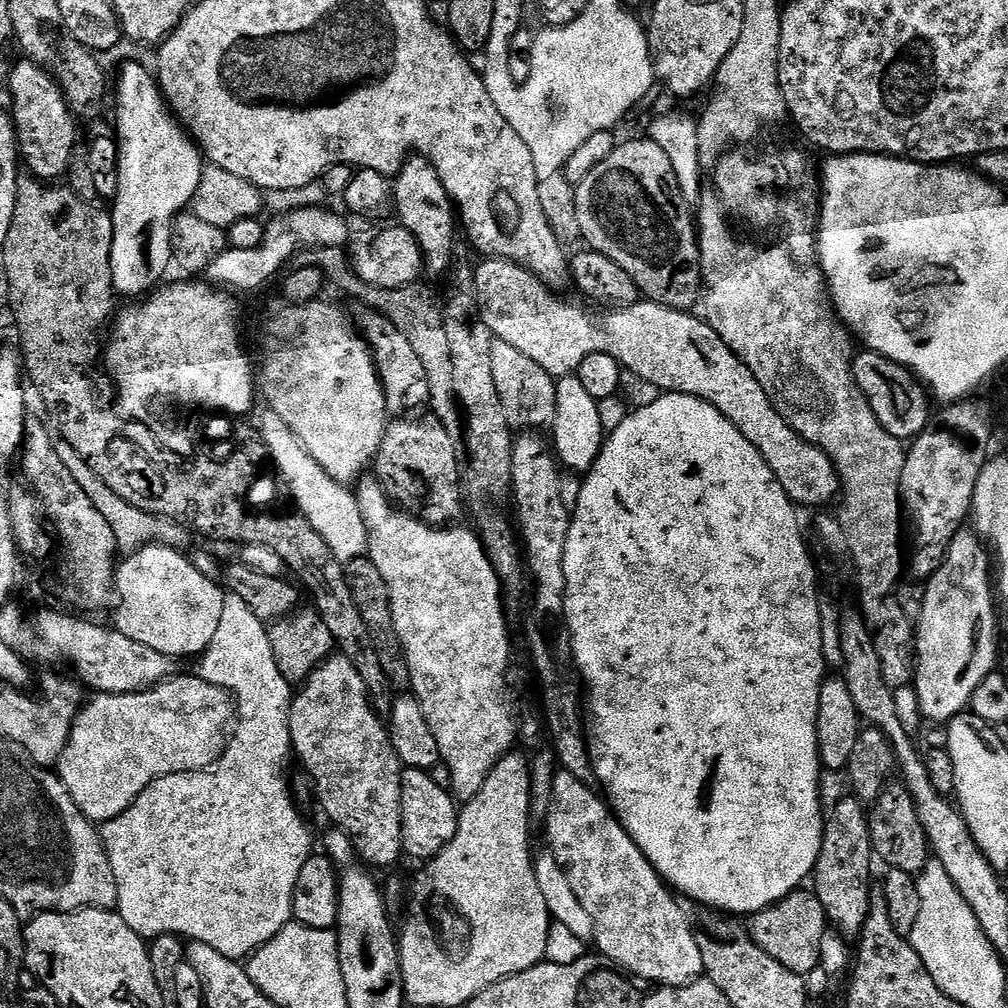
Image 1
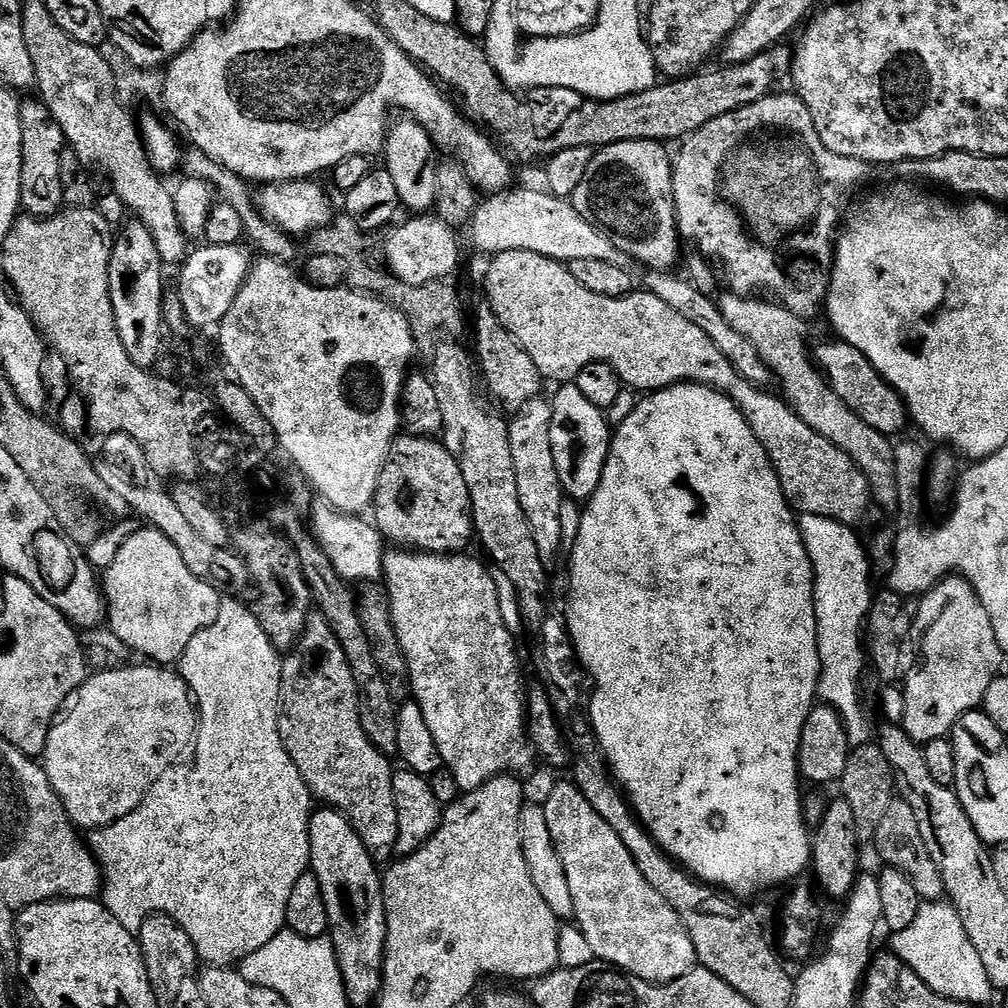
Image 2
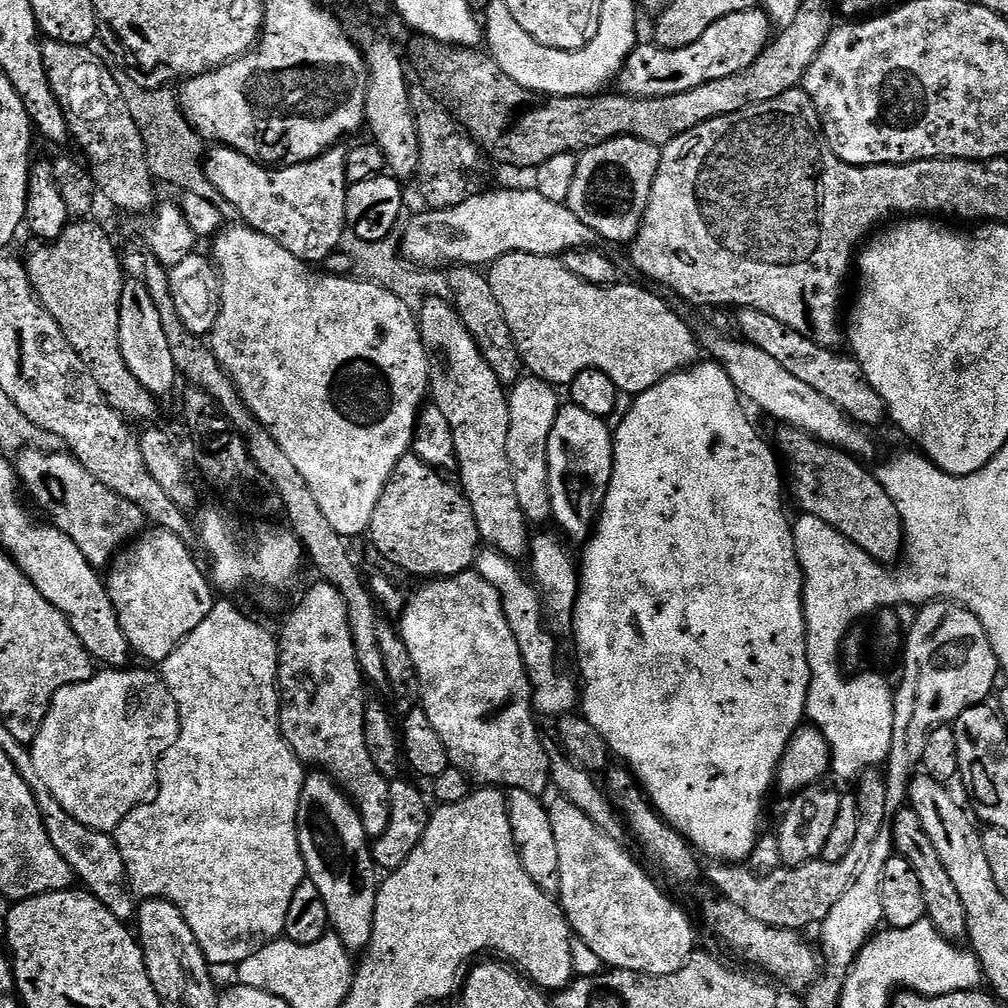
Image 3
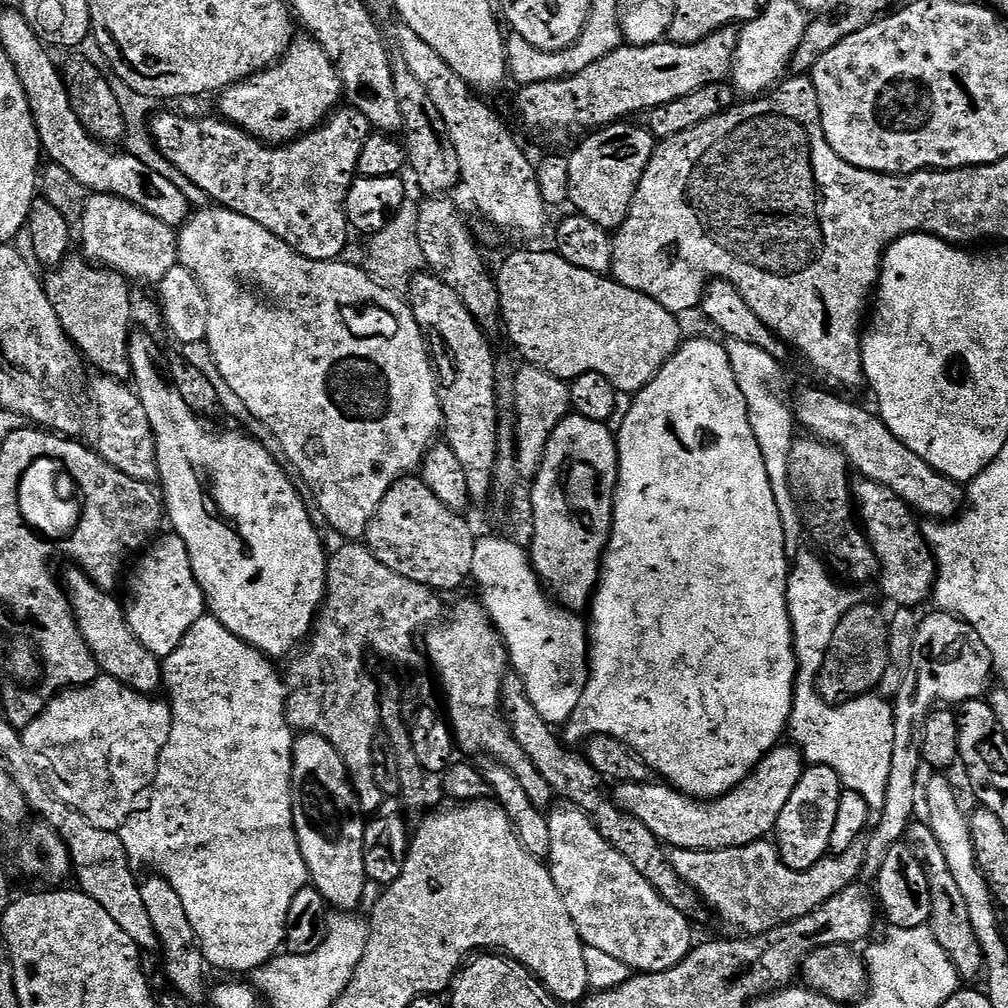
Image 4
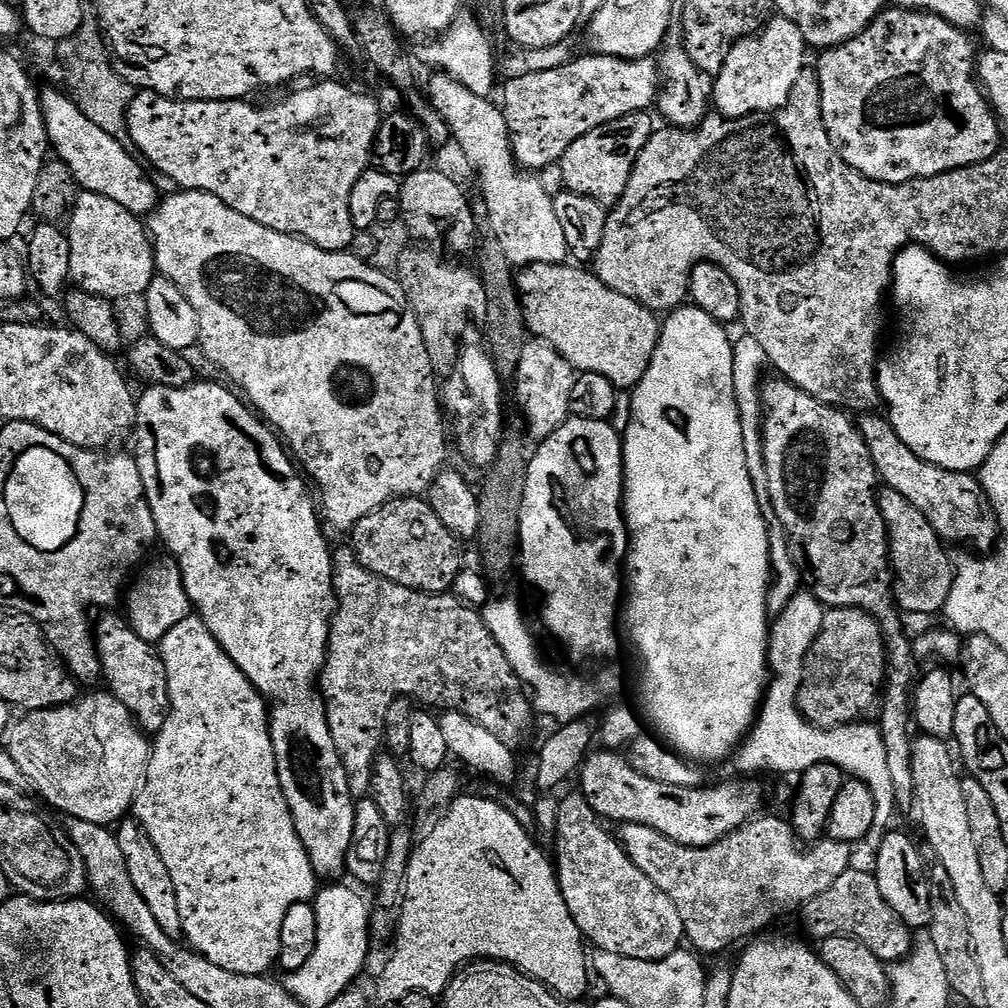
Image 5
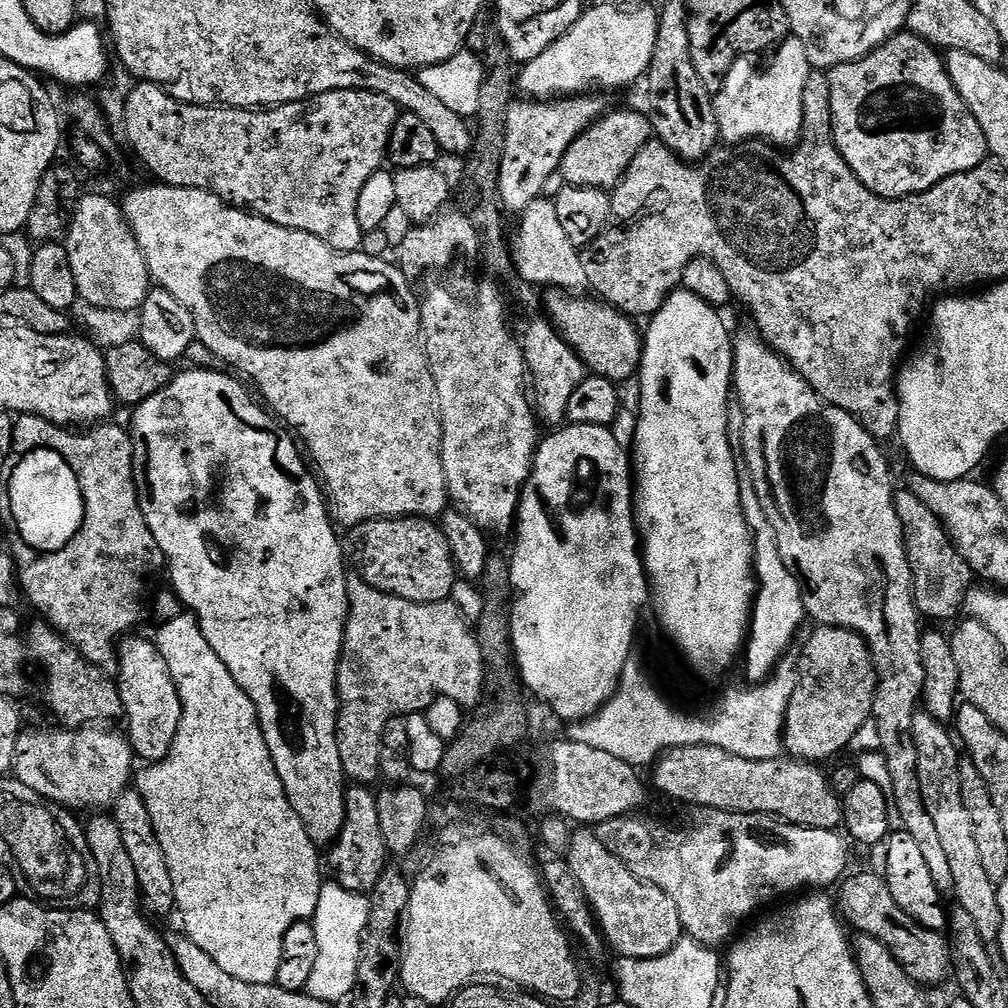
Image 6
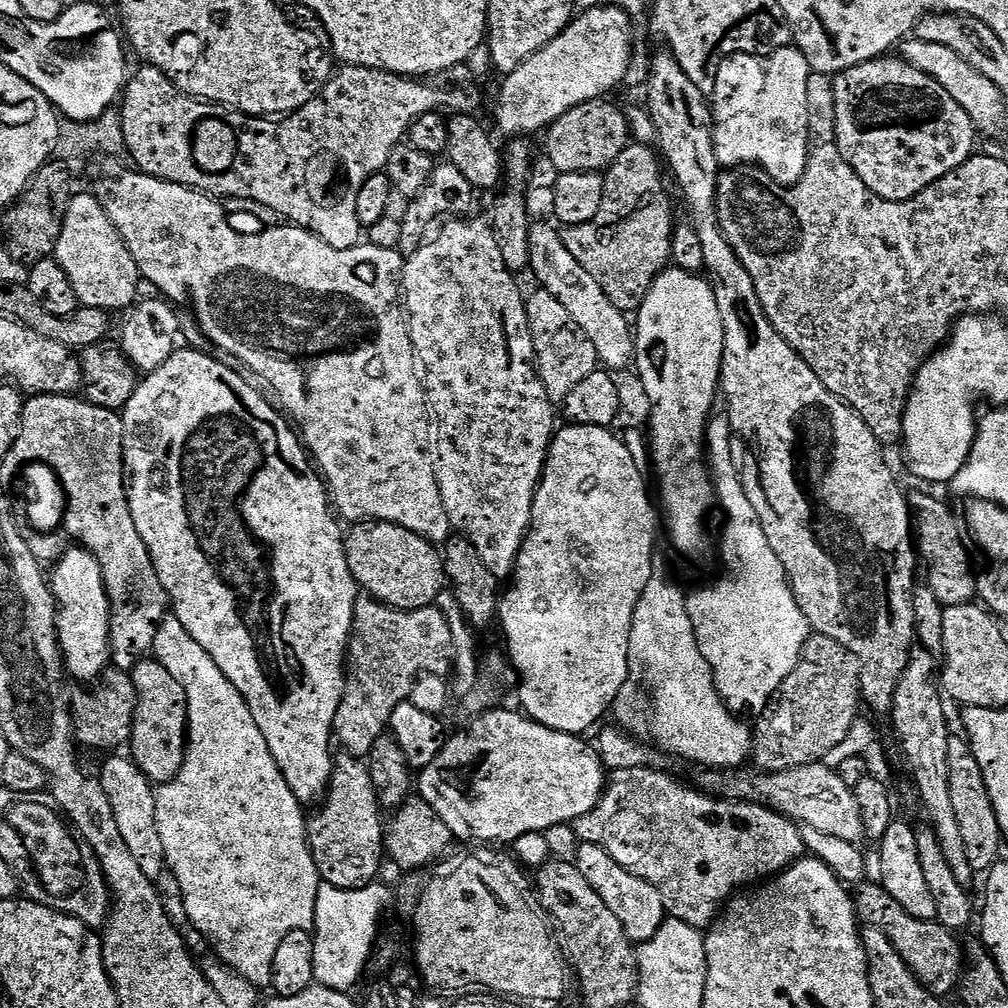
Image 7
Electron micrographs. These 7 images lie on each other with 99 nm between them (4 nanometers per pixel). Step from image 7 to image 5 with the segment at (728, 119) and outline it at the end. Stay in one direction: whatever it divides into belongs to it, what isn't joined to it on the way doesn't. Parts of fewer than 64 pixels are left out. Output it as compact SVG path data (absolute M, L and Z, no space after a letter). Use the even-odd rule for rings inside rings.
M777 15L754 36L732 47L722 70L714 77L711 103L715 111L729 120L752 116L755 112L777 112L788 101L798 74L806 67L806 45L802 30L793 20Z

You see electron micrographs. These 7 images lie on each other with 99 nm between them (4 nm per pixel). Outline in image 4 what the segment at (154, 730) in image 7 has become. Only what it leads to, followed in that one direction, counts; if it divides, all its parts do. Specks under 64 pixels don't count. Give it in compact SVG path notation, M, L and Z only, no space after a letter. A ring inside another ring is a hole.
M75 566L69 568L64 580L62 576L66 599L72 606L72 613L76 615L76 624L80 628L82 638L86 646L90 646L92 656L96 660L96 665L100 667L101 673L130 686L130 690L135 692L159 693L156 691L161 691L164 678L161 661L146 650L131 632L125 616L125 605L119 599L116 601L111 591L98 587L79 568Z

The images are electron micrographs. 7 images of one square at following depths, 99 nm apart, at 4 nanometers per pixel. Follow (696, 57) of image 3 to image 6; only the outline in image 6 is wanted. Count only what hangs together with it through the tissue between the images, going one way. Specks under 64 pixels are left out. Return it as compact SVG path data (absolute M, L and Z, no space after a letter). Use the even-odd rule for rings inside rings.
M580 94L559 102L529 102L520 98L511 103L505 118L506 142L502 150L499 203L508 212L516 214L541 199L546 180L559 173L566 150L570 150L573 142L600 119L605 111L603 108L604 104L596 94Z

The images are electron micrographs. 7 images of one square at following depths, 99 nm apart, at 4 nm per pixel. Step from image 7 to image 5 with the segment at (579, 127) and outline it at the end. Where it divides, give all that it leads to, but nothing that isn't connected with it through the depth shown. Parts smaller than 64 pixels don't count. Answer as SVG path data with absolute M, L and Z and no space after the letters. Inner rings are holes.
M635 112L626 118L598 126L598 130L590 130L590 134L582 134L582 138L566 150L559 163L565 178L565 189L601 202L619 200L630 182L638 154L642 154L654 131L650 117L648 112Z

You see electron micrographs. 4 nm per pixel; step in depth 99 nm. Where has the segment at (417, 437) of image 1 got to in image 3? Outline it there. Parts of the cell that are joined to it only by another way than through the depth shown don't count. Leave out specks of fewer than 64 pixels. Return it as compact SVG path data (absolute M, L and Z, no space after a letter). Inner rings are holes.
M411 454L403 456L394 466L394 474L386 482L382 490L382 498L378 506L374 506L374 518L370 522L368 532L376 543L376 548L396 568L409 572L420 578L443 578L457 576L469 571L475 565L476 558L482 549L482 541L478 534L478 522L474 522L474 510L470 510L470 502L464 496L464 489L459 483L452 484L447 475L431 468L422 458Z

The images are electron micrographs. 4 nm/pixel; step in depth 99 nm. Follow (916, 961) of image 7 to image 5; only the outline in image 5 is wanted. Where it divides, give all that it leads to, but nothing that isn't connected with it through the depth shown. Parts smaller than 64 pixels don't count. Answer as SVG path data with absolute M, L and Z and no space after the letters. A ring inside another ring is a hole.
M848 868L846 874L841 874L831 884L830 890L822 890L818 898L804 905L803 916L804 928L813 936L813 941L819 942L835 936L854 938L869 950L874 950L878 959L888 966L895 964L897 960L905 960L914 947L913 929L902 922L902 918L894 914L890 902L882 898L882 890L878 890L878 882L871 872Z

